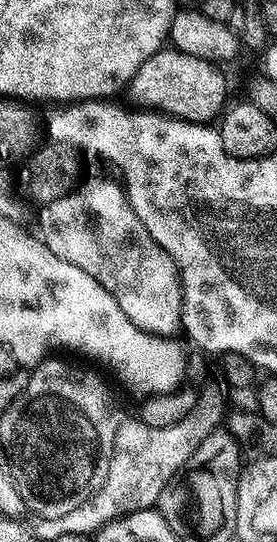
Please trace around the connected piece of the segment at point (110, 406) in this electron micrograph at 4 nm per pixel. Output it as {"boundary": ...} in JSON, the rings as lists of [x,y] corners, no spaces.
{"boundary":[[[50,356],[31,369],[31,372],[27,375],[24,395],[28,398],[38,398],[43,394],[51,395],[60,398],[62,401],[68,401],[70,405],[74,405],[81,410],[81,413],[89,421],[95,423],[99,461],[109,464],[113,460],[115,442],[123,431],[126,414],[114,402],[112,392],[102,377],[97,377],[94,374],[88,375],[87,378],[81,378],[81,376],[82,372],[78,367],[56,358],[56,356]]]}

